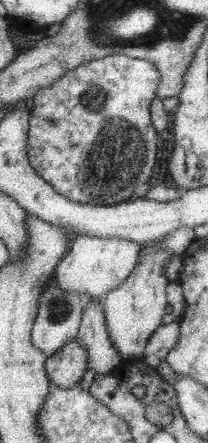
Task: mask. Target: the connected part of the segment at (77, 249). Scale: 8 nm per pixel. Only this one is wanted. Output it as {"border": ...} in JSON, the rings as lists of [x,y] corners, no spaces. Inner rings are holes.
{"border":[[[76,235],[69,239],[68,251],[58,261],[51,281],[65,292],[88,295],[87,300],[102,301],[106,292],[124,283],[135,267],[141,246],[130,239],[120,237],[100,238],[90,235]]]}

